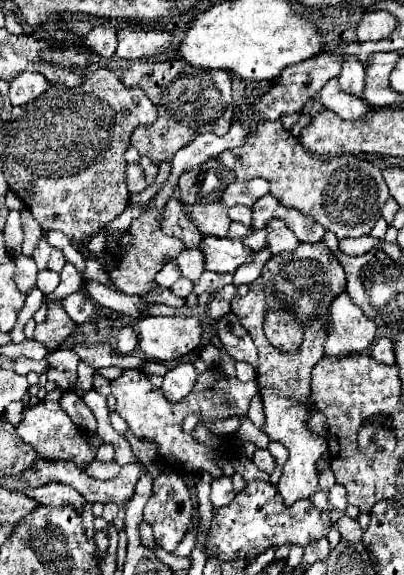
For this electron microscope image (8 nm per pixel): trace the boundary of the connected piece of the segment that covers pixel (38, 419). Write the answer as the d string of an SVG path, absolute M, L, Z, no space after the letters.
M53 389L37 405L27 405L25 407L25 417L19 423L19 427L17 427L17 435L25 443L33 445L33 449L37 451L37 455L43 457L43 459L65 459L65 461L75 461L75 465L79 465L79 467L85 467L87 463L91 463L95 459L97 451L89 449L87 435L61 409L61 405L59 405L61 395L63 395L63 391Z

